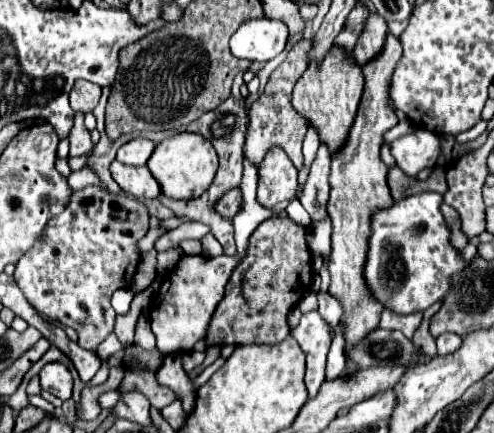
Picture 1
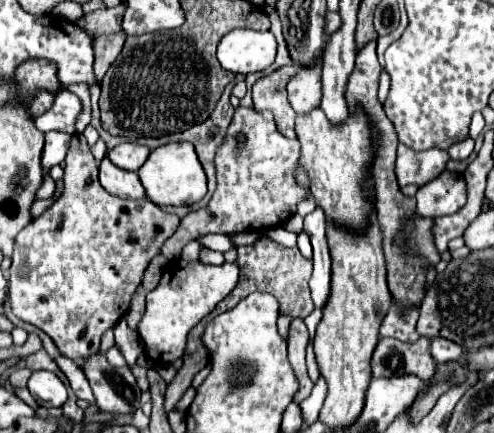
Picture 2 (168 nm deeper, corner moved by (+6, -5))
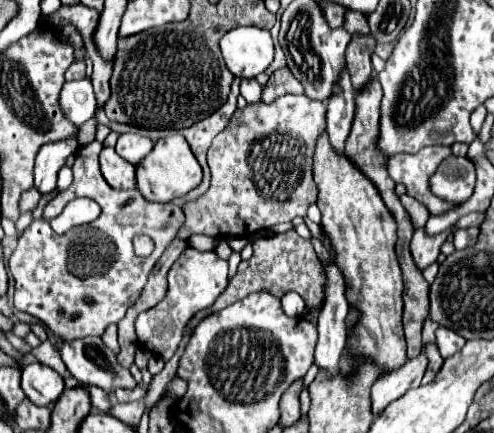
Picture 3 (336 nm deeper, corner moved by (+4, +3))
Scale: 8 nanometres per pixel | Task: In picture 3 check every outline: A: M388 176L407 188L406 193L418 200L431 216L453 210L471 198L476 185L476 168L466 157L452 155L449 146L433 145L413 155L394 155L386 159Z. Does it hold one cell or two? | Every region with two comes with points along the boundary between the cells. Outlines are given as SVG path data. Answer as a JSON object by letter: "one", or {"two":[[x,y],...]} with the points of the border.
{"A":{"two":[[452,155],[449,155],[436,168],[429,178],[429,185],[437,195],[458,204]]}}

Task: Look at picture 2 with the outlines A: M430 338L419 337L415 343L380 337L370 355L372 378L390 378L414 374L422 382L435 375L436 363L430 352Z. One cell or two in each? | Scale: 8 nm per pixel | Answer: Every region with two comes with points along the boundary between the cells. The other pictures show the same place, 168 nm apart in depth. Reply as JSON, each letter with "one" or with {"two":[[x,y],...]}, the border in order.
{"A":"one"}

